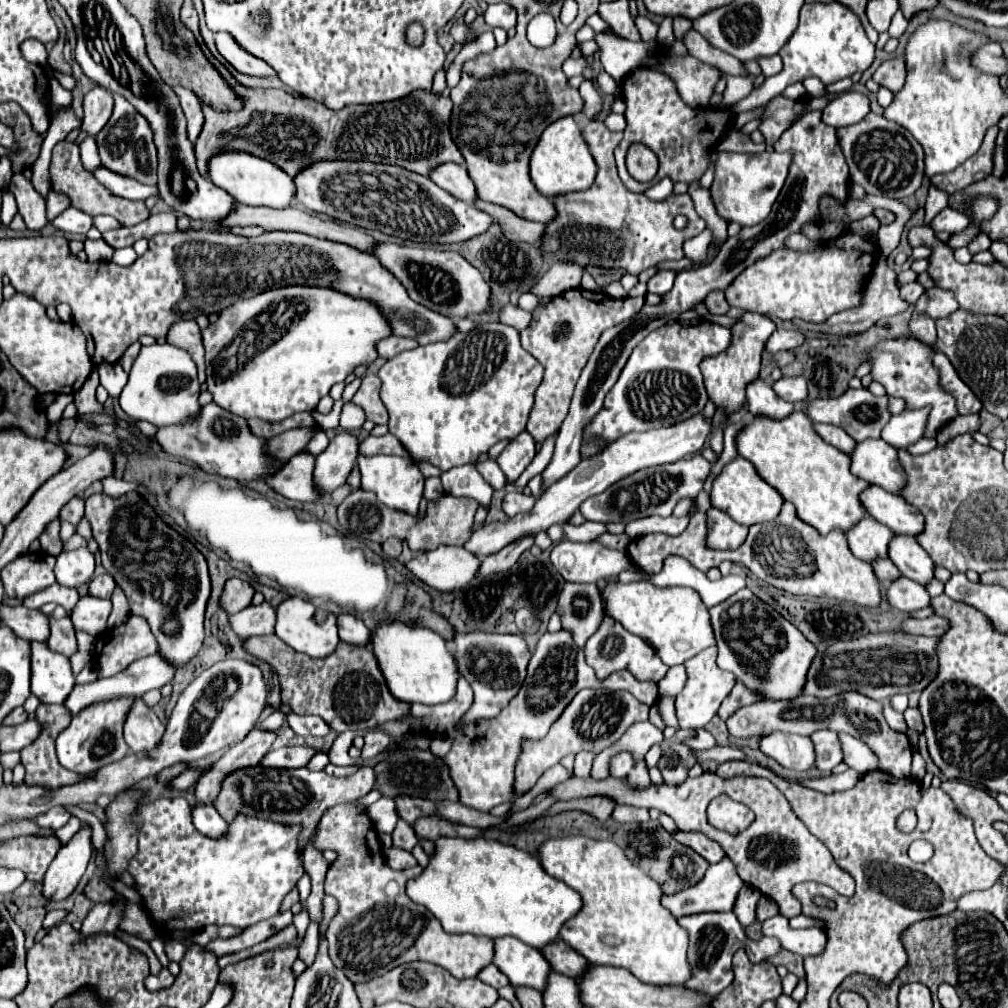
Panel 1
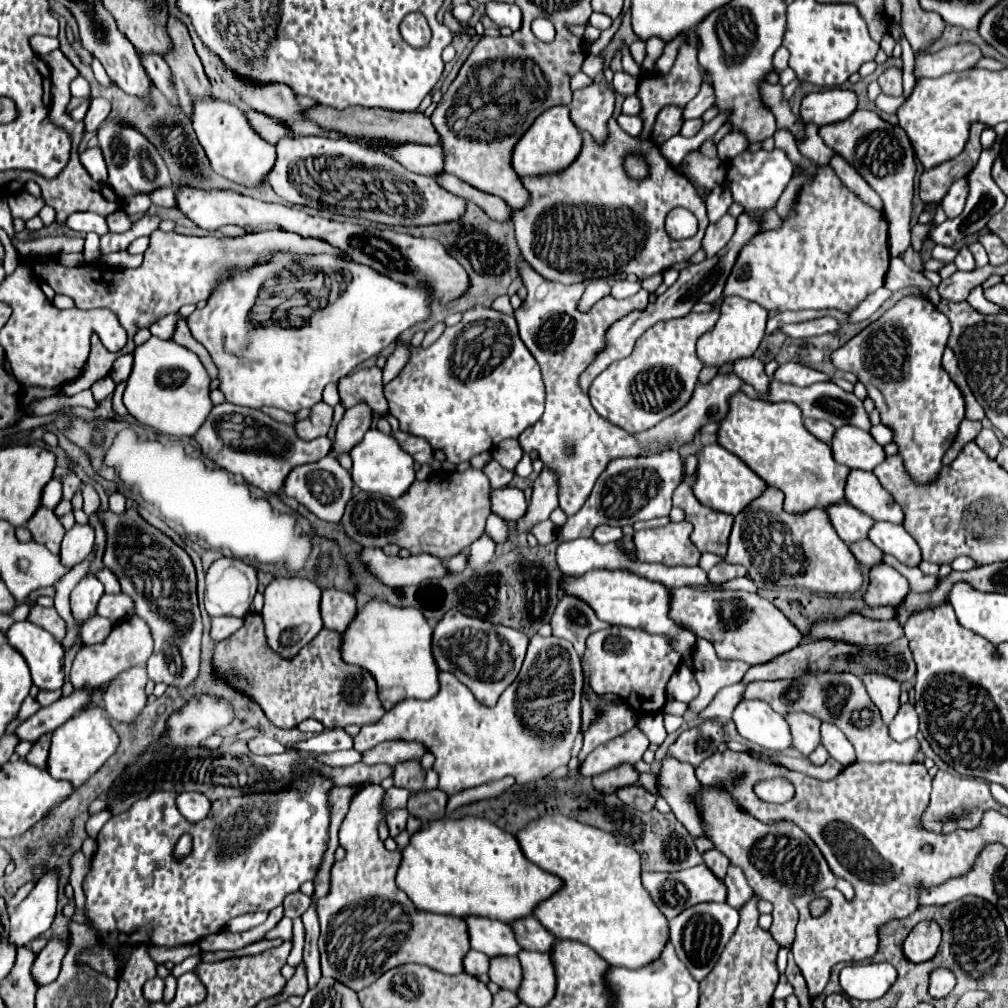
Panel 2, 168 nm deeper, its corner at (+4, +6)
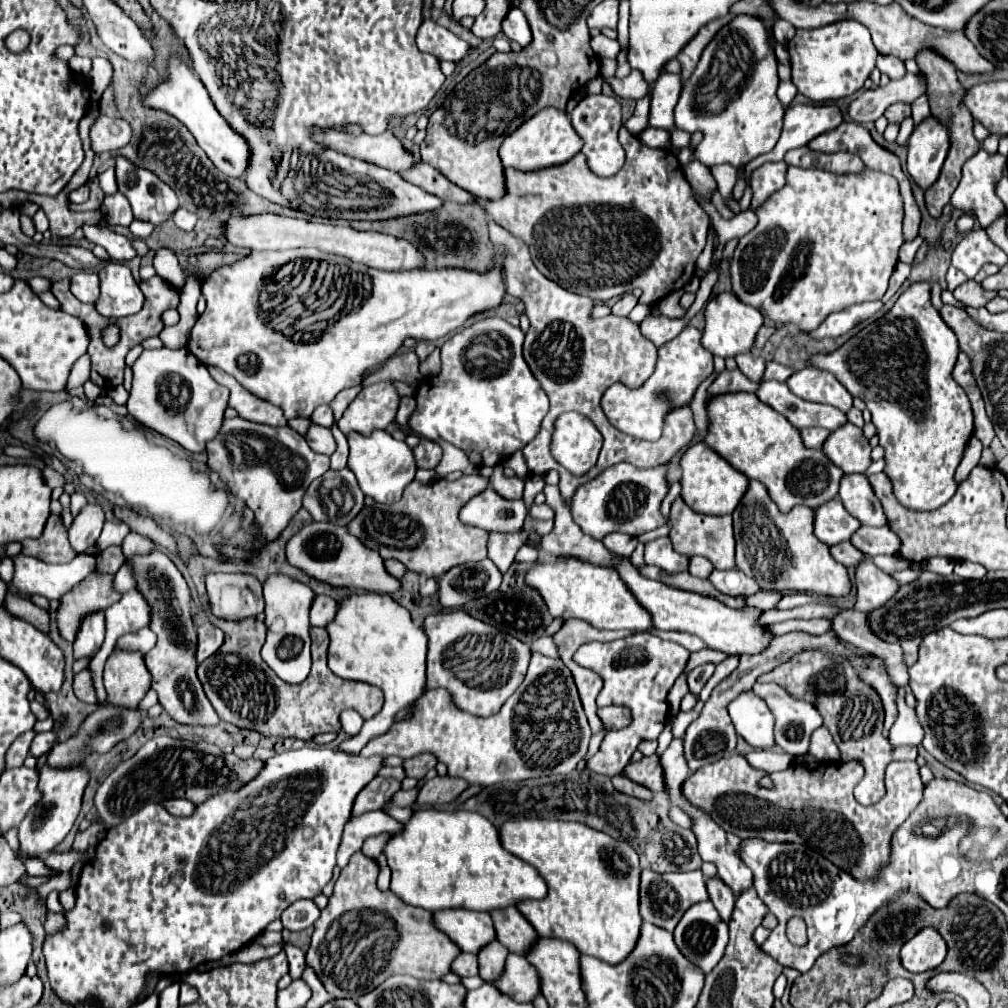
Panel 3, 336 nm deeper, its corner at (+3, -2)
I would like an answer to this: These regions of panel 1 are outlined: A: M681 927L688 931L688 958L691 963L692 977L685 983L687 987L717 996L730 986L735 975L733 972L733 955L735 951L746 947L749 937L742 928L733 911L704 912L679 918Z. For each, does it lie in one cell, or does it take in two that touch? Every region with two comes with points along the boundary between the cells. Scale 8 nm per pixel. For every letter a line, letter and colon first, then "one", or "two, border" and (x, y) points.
A: one

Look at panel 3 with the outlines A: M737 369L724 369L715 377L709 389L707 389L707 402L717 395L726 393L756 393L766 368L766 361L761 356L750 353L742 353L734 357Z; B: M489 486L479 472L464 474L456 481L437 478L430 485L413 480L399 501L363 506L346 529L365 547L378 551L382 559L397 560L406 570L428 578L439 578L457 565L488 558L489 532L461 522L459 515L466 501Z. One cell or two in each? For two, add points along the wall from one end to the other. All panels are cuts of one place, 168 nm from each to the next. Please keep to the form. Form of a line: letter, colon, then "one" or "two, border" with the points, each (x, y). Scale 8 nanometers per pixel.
A: two, border (738, 367), (750, 380), (759, 382)
B: one

